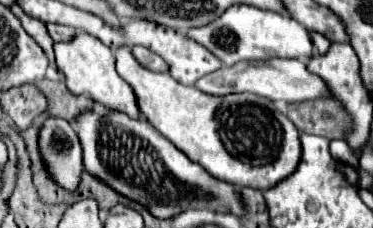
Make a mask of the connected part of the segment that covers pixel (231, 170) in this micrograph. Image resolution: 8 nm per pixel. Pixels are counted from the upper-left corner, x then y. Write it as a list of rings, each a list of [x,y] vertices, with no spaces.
[[[119,46],[115,58],[117,72],[133,88],[141,114],[215,178],[267,190],[295,172],[301,160],[299,132],[269,98],[257,94],[211,96],[195,86],[183,86],[171,74],[157,74],[141,66],[129,46]]]

